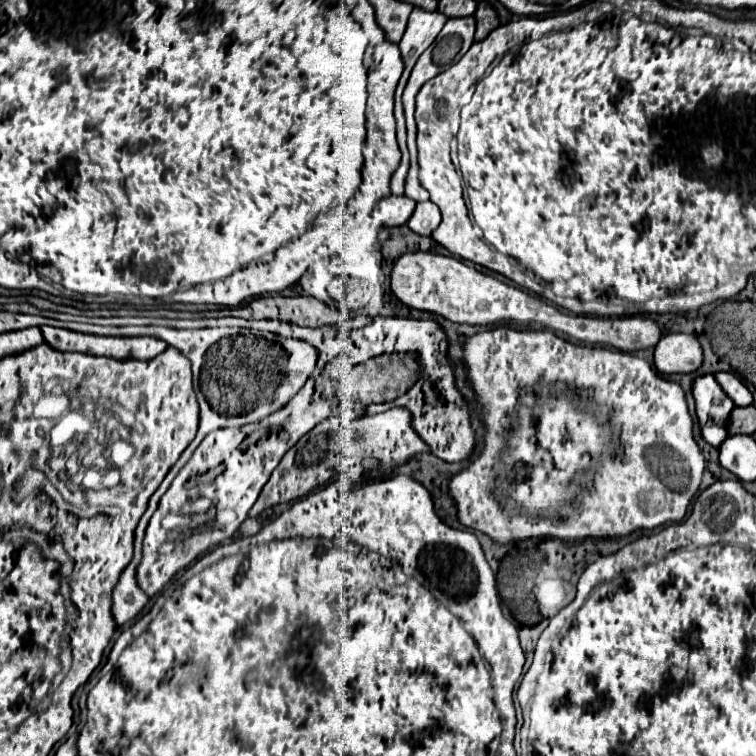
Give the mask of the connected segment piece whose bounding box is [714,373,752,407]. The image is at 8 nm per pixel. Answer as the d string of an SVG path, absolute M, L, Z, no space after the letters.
M716 373L714 375L716 381L722 385L722 389L726 391L726 395L738 405L738 407L746 407L752 405L752 393L748 391L748 387L732 373Z

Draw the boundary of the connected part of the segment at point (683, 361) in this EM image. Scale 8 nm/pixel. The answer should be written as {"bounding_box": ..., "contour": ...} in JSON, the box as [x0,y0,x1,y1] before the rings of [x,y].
{"bounding_box":[654,333,702,373],"contour":[[[686,333],[664,335],[654,351],[654,365],[660,373],[694,373],[702,365],[702,347]]]}

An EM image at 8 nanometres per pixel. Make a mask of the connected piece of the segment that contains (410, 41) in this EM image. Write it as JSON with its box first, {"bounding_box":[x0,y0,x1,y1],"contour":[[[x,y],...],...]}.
{"bounding_box":[396,9,448,101],"contour":[[[414,9],[410,13],[410,19],[408,19],[408,27],[404,31],[404,37],[402,41],[398,43],[400,47],[400,55],[402,55],[402,61],[404,61],[404,73],[396,85],[396,101],[400,99],[398,93],[404,91],[406,87],[406,81],[410,77],[410,71],[416,63],[416,59],[422,55],[424,49],[428,49],[434,39],[438,37],[438,33],[442,31],[444,23],[448,21],[448,17],[444,17],[442,13],[438,11],[422,11],[422,9]]]}

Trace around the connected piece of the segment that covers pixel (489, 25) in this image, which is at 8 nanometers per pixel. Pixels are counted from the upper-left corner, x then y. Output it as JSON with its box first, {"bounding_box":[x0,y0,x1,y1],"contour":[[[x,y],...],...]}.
{"bounding_box":[474,1,500,41],"contour":[[[480,1],[478,3],[476,13],[474,13],[474,19],[476,19],[476,35],[474,35],[474,41],[484,39],[492,29],[496,29],[500,25],[496,11],[486,1]]]}

